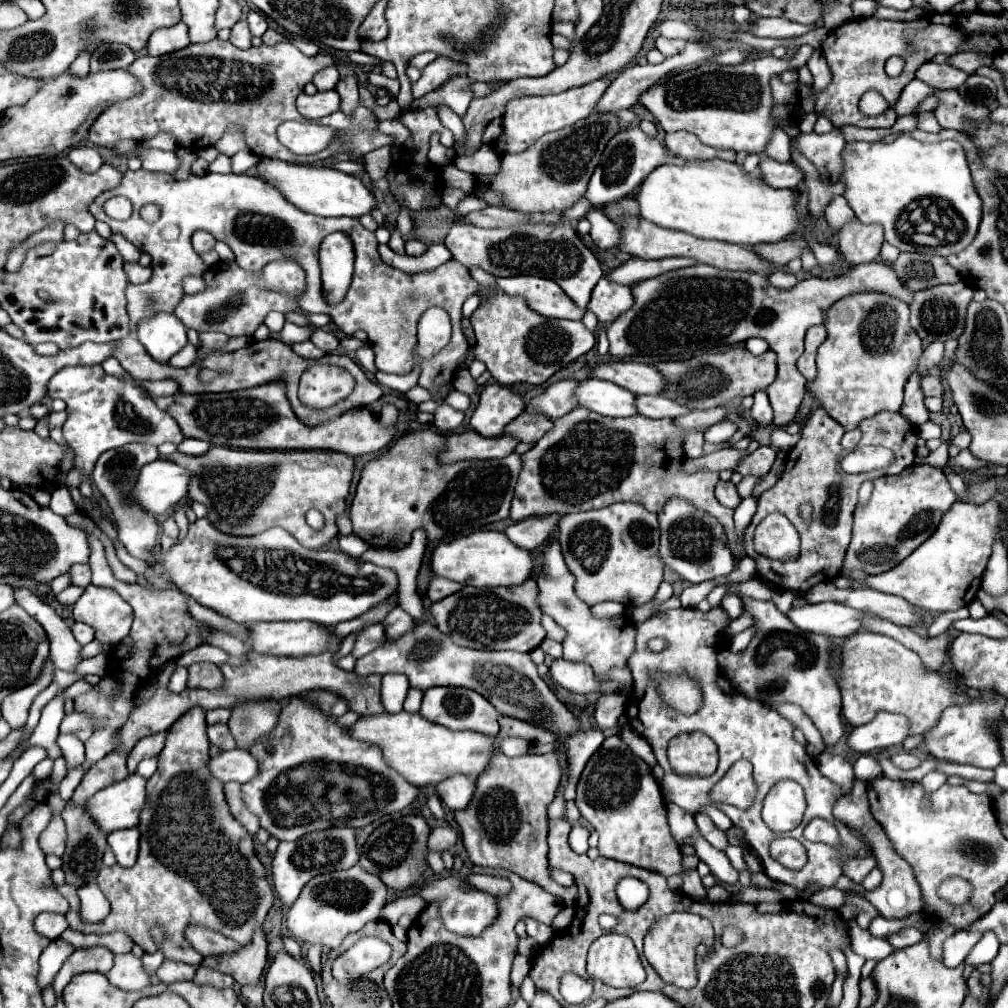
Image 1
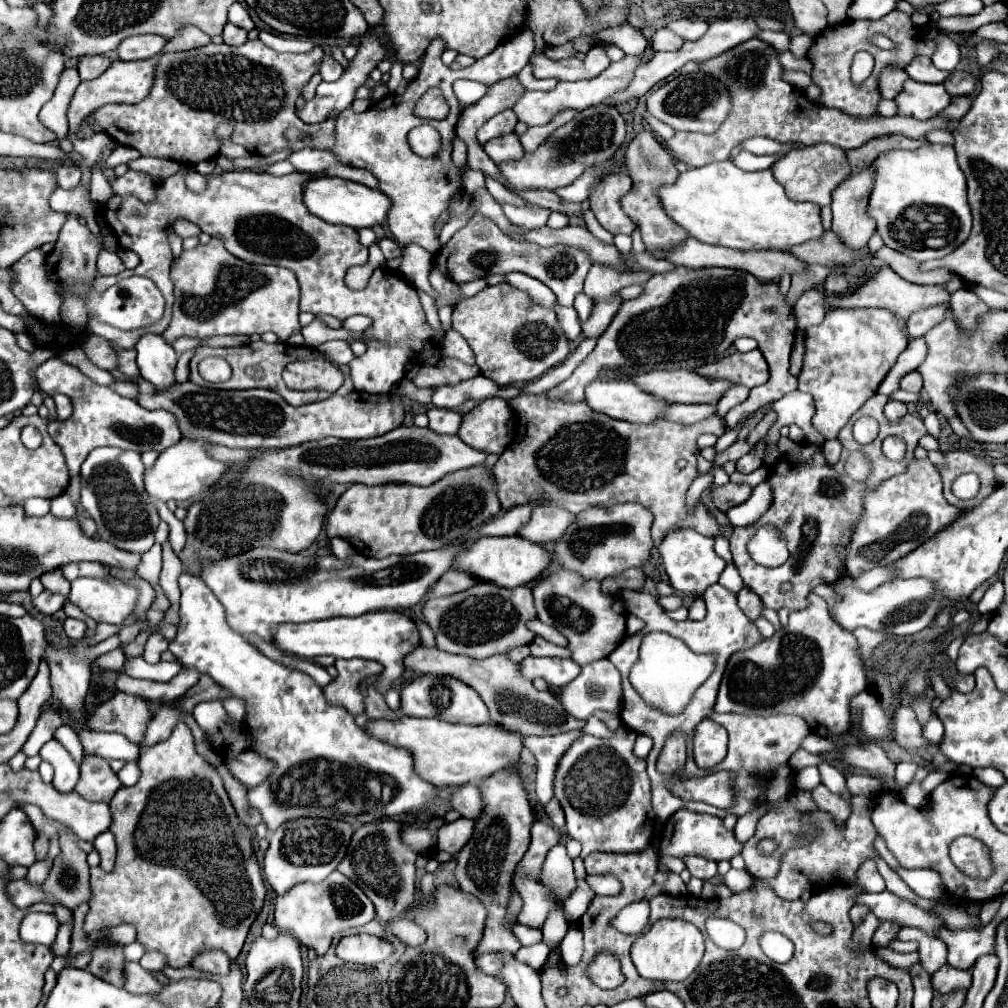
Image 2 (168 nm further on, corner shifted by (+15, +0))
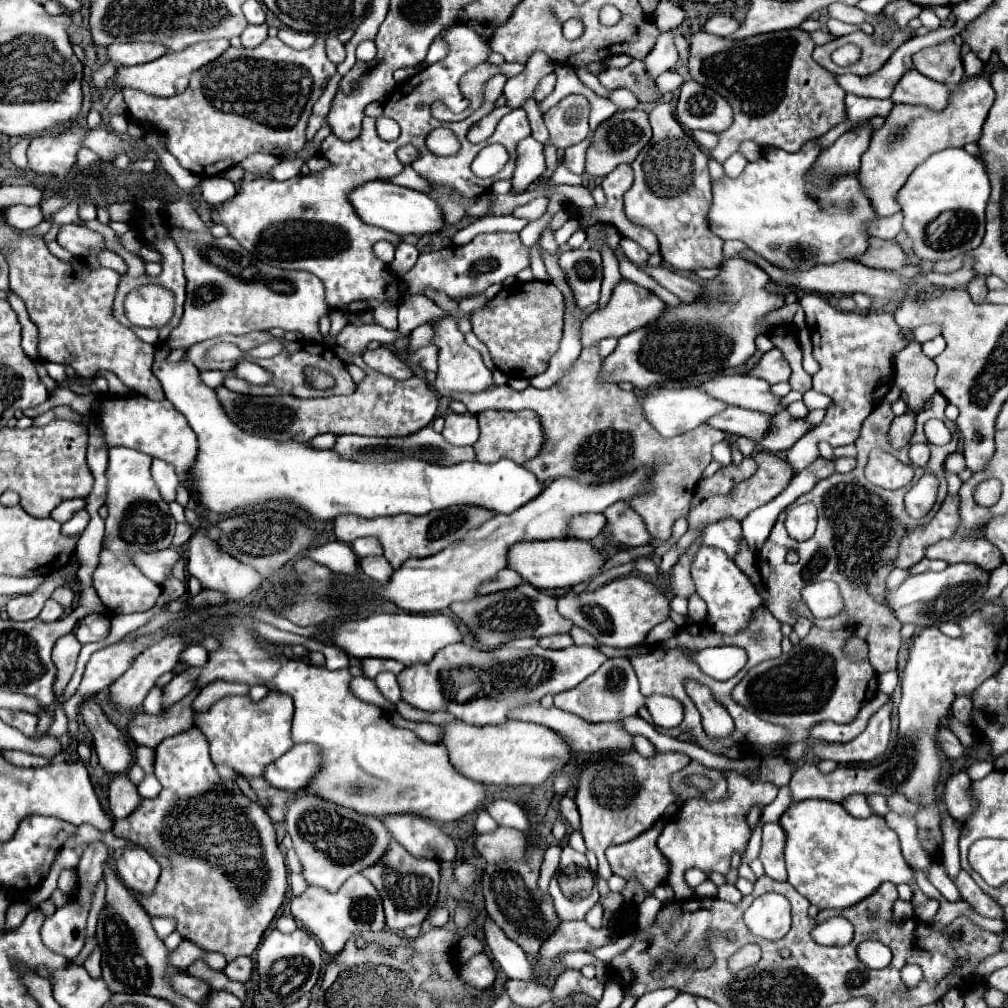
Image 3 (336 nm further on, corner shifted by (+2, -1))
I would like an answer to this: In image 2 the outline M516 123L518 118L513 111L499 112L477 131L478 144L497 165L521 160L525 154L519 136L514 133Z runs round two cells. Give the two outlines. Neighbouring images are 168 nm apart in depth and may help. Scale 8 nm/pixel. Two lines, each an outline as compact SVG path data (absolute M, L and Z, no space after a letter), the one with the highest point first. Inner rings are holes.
M513 111L499 112L477 131L476 140L484 147L492 139L514 133L516 123L518 123L518 118Z
M515 133L502 135L499 138L488 141L483 150L497 165L503 162L521 160L525 154L519 136Z

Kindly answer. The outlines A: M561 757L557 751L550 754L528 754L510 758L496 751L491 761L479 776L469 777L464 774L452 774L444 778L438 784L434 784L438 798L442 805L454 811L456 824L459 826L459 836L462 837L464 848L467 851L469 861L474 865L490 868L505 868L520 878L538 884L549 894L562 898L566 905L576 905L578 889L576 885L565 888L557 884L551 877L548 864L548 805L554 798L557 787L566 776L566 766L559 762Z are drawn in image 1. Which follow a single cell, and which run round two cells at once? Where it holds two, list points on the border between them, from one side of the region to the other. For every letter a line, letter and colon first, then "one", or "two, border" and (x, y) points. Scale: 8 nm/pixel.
A: two, border (475, 778), (474, 790), (467, 805), (462, 809), (454, 811)

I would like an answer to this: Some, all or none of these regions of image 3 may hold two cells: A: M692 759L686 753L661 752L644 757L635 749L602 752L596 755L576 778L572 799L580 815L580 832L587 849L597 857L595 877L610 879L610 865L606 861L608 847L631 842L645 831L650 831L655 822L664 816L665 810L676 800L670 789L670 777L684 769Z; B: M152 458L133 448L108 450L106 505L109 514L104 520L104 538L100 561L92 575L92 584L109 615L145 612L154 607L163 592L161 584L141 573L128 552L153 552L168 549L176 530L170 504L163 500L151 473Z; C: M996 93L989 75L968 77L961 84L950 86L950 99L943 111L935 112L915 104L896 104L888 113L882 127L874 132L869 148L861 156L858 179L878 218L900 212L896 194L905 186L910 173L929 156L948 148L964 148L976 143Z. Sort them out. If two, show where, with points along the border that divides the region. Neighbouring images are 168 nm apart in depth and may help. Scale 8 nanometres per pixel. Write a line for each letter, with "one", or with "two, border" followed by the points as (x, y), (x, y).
A: one
B: one
C: one

